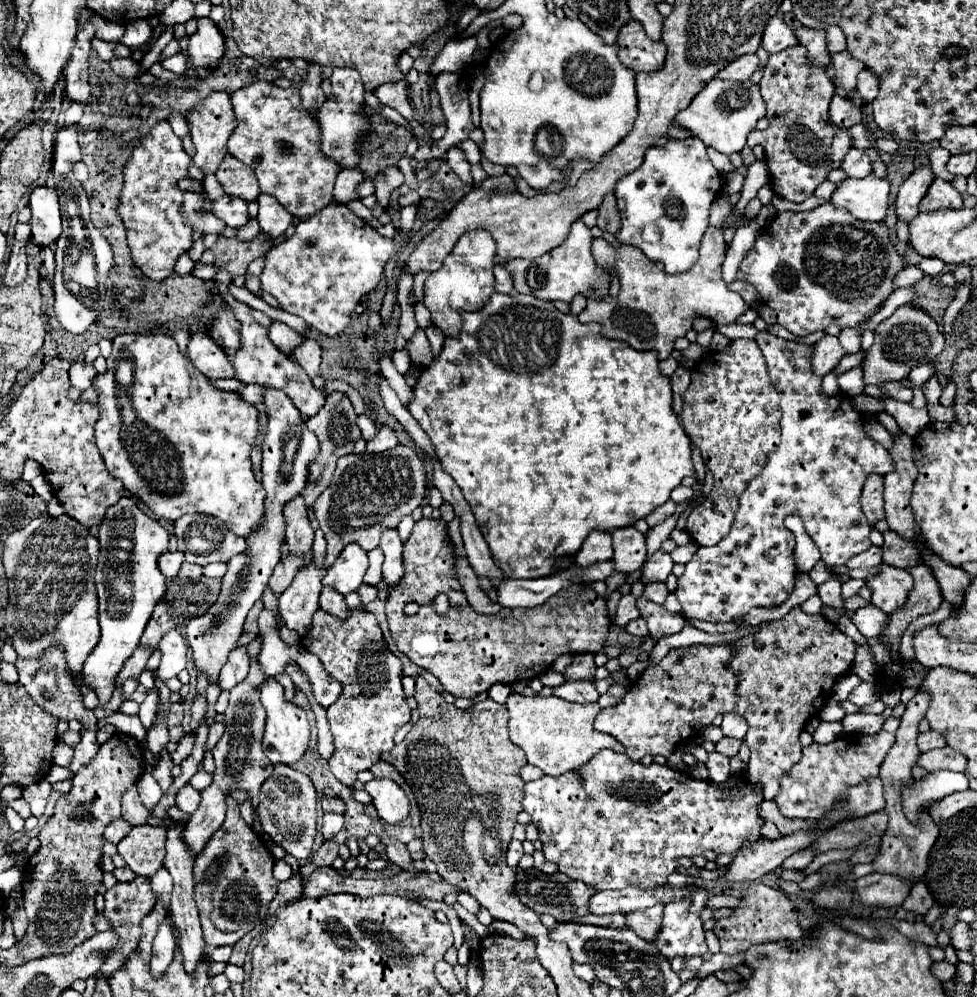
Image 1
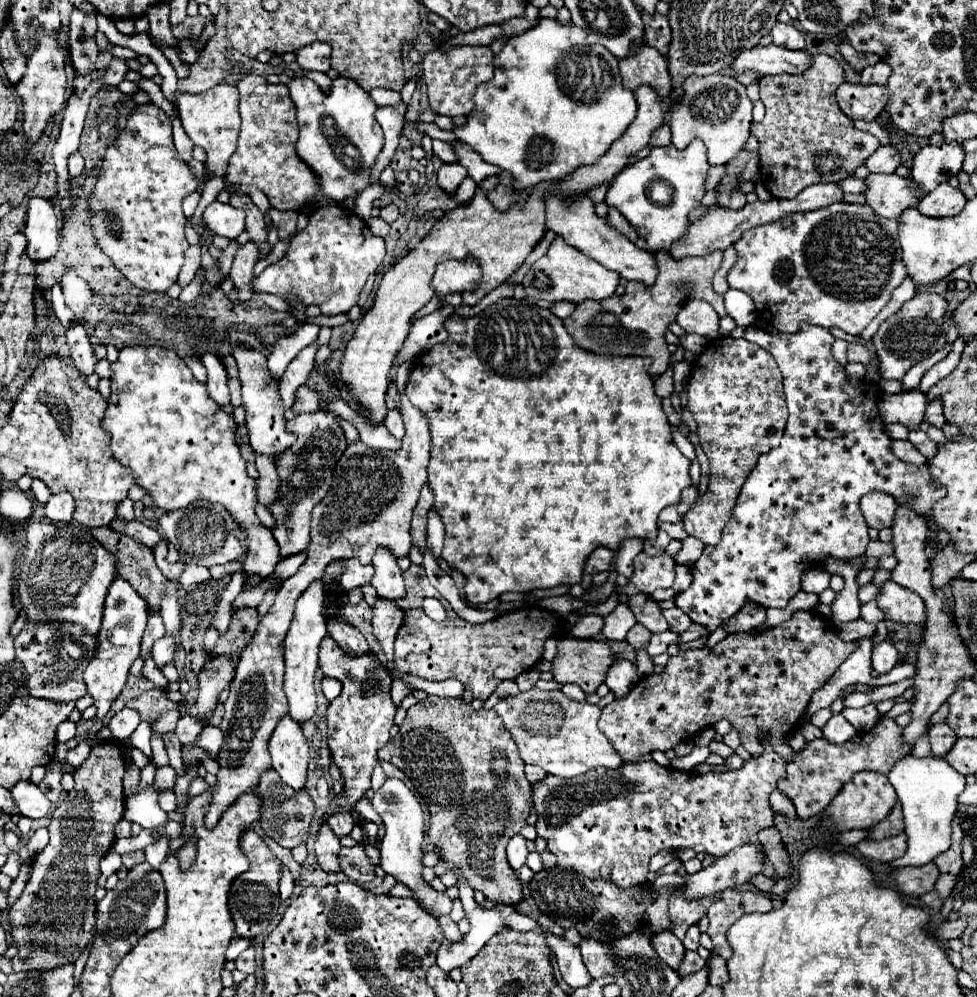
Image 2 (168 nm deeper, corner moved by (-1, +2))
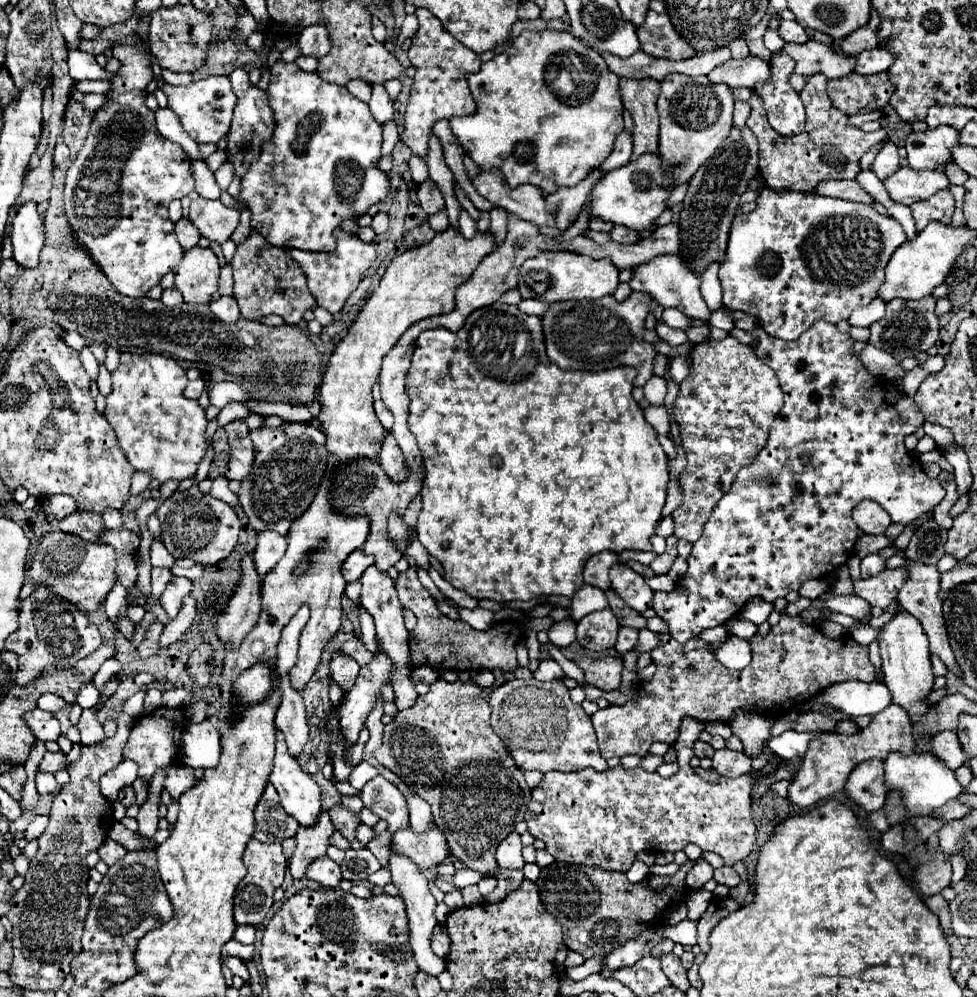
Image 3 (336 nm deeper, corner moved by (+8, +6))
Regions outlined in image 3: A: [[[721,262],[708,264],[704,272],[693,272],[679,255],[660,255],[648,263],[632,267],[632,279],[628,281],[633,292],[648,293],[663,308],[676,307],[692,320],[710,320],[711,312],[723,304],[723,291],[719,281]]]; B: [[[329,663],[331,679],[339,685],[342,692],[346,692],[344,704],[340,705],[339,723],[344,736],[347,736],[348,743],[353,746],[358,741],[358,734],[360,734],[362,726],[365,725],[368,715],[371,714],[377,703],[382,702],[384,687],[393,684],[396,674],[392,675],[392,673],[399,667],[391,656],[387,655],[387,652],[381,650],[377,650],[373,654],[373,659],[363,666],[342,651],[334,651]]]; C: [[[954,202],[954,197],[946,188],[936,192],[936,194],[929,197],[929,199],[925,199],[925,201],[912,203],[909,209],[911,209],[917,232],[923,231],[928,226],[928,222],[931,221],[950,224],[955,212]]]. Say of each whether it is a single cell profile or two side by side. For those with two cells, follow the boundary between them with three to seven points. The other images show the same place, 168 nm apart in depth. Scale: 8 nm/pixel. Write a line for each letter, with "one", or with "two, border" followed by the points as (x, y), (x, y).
A: two, border (699, 273), (700, 293), (705, 305), (711, 311)
B: two, border (361, 666), (355, 681), (347, 692)
C: one

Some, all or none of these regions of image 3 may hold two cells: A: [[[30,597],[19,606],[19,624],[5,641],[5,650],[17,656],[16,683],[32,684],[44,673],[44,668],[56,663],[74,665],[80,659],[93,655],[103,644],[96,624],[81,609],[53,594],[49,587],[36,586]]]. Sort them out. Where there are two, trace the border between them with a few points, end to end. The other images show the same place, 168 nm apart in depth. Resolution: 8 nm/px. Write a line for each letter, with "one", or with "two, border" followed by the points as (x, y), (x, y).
A: one

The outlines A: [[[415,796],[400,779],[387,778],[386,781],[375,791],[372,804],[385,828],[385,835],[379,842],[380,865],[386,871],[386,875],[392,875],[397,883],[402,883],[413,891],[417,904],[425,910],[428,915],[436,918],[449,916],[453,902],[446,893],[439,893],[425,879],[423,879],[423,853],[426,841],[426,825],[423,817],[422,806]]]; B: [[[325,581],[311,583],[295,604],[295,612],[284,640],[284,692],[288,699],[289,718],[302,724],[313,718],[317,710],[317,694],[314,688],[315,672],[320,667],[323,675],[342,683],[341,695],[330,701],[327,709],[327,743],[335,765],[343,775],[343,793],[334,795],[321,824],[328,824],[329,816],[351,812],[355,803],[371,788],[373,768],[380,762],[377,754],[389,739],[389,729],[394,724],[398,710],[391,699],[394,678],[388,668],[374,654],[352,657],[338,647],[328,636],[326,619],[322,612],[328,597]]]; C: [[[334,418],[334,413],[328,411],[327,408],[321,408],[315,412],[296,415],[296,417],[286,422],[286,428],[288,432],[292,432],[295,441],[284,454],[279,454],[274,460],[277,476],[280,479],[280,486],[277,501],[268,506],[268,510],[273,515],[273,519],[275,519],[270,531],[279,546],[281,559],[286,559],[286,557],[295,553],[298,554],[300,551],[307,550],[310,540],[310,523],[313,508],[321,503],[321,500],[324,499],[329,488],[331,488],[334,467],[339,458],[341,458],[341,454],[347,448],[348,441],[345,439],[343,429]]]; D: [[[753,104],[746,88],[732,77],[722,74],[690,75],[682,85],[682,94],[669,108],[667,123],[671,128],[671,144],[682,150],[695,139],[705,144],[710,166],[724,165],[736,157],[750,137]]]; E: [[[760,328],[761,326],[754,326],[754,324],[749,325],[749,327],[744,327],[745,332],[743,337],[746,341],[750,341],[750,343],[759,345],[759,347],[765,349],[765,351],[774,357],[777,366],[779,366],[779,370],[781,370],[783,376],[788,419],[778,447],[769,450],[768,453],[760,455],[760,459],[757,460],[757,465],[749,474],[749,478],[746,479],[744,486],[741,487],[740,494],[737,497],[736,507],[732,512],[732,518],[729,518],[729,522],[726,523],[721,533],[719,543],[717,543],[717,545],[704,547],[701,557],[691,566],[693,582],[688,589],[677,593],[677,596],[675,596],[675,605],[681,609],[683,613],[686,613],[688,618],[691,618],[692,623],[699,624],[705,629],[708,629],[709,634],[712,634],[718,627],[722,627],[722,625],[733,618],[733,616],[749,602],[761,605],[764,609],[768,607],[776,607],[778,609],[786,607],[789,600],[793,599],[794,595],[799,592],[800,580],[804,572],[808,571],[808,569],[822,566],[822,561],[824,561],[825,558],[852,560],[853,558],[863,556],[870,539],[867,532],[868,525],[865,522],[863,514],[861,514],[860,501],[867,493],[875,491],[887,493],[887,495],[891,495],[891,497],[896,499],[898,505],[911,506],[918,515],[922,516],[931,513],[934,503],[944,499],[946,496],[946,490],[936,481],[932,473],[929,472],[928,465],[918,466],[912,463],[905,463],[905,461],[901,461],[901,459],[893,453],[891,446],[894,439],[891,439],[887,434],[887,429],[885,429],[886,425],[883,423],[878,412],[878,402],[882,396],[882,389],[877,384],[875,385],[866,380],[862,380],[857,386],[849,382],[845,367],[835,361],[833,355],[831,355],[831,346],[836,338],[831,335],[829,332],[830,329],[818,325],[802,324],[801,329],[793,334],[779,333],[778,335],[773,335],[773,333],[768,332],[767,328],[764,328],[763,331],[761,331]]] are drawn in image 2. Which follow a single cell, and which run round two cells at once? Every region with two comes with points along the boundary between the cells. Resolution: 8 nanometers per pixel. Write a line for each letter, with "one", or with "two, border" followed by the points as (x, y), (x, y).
A: one
B: two, border (327, 636), (321, 640), (319, 645), (317, 653), (318, 666)
C: one
D: one
E: one

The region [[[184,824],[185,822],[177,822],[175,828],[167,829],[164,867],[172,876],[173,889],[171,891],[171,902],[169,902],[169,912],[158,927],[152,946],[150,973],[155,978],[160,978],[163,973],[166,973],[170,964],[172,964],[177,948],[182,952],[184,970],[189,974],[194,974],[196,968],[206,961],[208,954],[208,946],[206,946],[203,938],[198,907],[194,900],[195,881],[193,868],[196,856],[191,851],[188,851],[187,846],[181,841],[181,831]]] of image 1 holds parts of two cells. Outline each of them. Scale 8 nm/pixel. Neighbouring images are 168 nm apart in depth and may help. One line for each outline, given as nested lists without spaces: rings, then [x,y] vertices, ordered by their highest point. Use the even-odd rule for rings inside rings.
[[[177,822],[175,828],[167,829],[167,841],[165,843],[166,856],[164,867],[169,871],[173,879],[171,891],[171,902],[169,902],[169,913],[172,913],[178,933],[178,948],[183,955],[183,966],[186,973],[194,974],[196,968],[206,961],[208,946],[203,938],[201,921],[198,907],[194,900],[195,881],[193,878],[194,860],[196,856],[188,851],[187,846],[181,841],[181,831],[185,822]]]
[[[169,913],[158,927],[155,935],[150,961],[150,973],[155,978],[162,977],[166,973],[178,948],[179,940],[176,924],[172,913]]]

